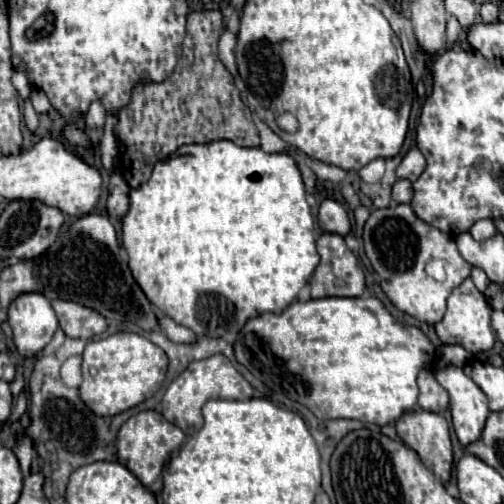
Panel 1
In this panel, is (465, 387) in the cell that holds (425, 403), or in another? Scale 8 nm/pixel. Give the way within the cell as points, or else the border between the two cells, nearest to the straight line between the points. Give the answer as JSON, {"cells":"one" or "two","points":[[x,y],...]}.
{"cells":"two","points":[[432,369],[436,381],[449,393],[450,408],[448,413]]}

